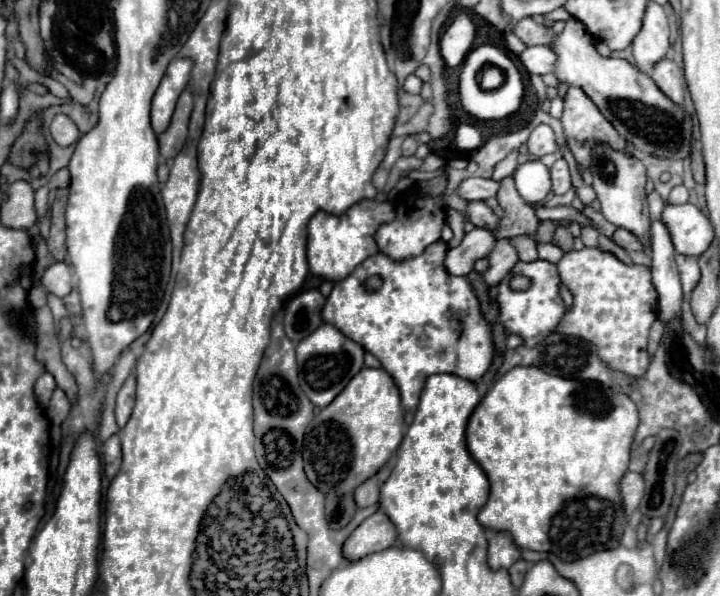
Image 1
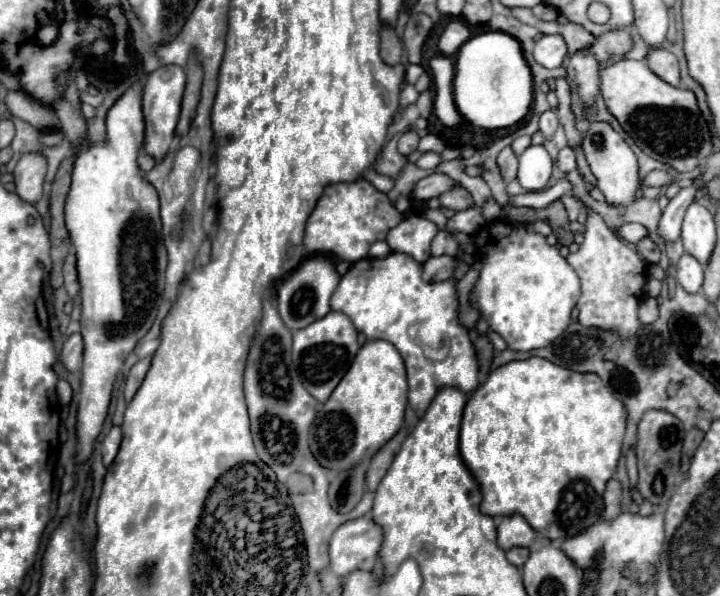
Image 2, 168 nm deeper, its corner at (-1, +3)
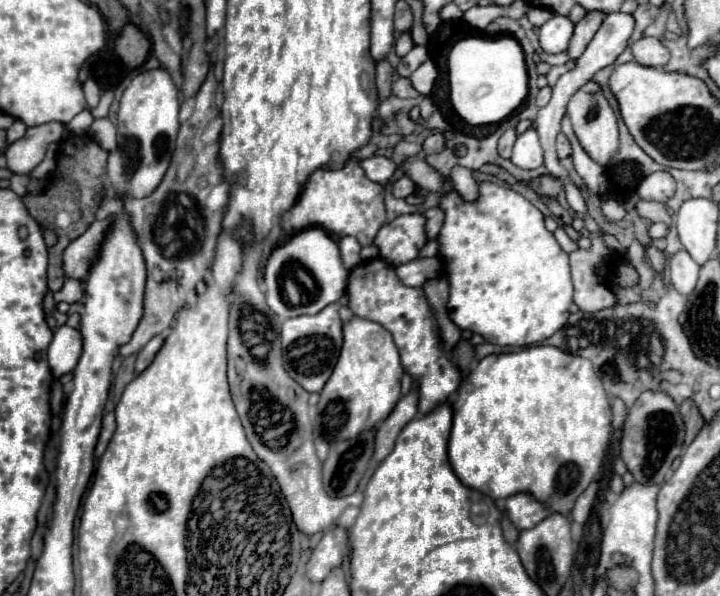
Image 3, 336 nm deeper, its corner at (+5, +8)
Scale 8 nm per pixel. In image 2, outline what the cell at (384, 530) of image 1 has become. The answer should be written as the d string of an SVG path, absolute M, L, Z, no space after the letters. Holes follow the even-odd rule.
M368 516L342 524L330 540L330 570L344 578L354 570L374 570L382 528Z

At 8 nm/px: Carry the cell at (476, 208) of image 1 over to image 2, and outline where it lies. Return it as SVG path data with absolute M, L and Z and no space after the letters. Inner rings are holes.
M456 184L456 188L450 188L448 192L438 196L440 204L450 208L450 210L466 210L472 206L472 196L466 188L462 188L460 184Z

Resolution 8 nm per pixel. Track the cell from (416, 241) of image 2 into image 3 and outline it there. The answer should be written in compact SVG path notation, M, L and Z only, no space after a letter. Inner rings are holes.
M422 213L396 217L392 223L380 227L374 239L380 247L380 257L392 265L416 259L426 241L426 217Z

